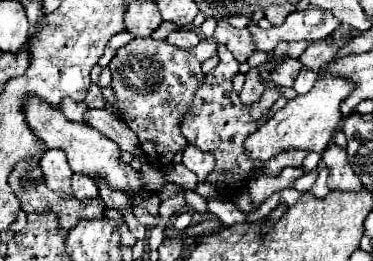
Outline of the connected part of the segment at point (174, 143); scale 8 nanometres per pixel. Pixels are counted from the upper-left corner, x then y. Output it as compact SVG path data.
M135 38L115 58L109 62L109 68L113 72L111 88L115 92L115 108L121 120L137 134L139 144L143 148L143 154L147 156L153 166L163 168L173 162L177 152L183 152L185 138L179 134L179 118L183 118L187 106L191 106L191 98L195 94L195 86L203 80L201 72L201 60L191 52L177 46L167 44L165 40L153 40L153 38Z

